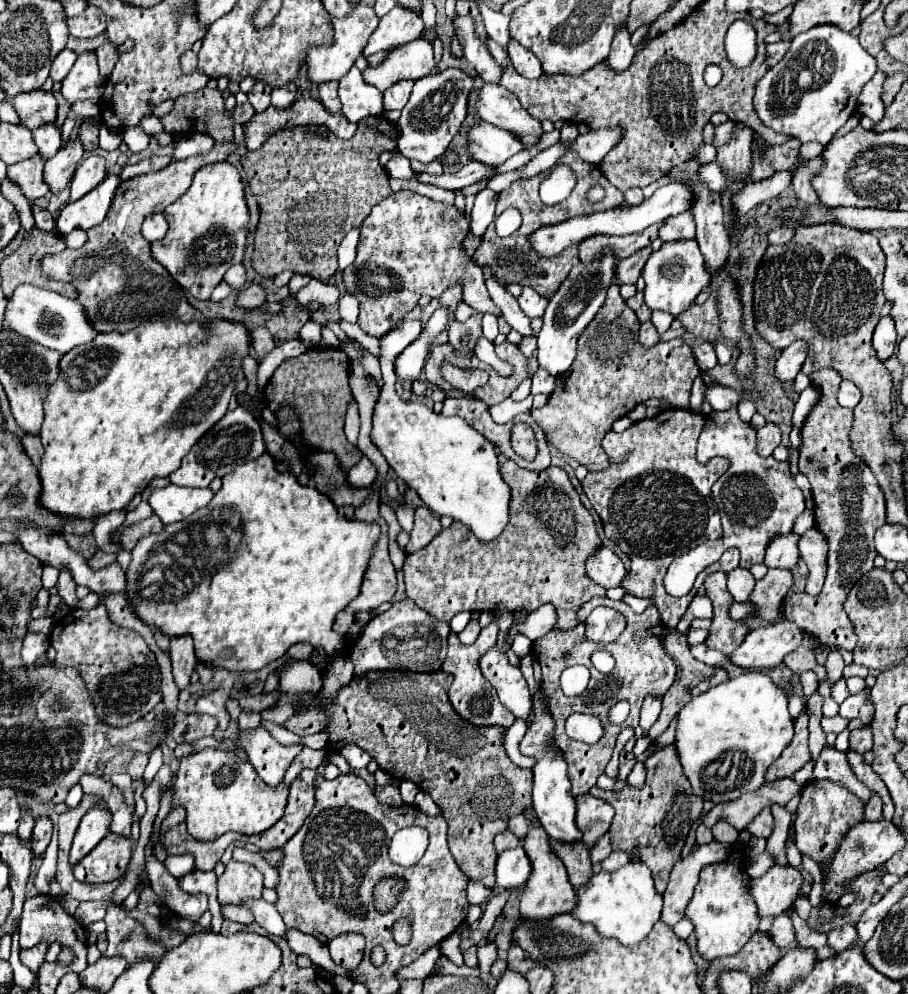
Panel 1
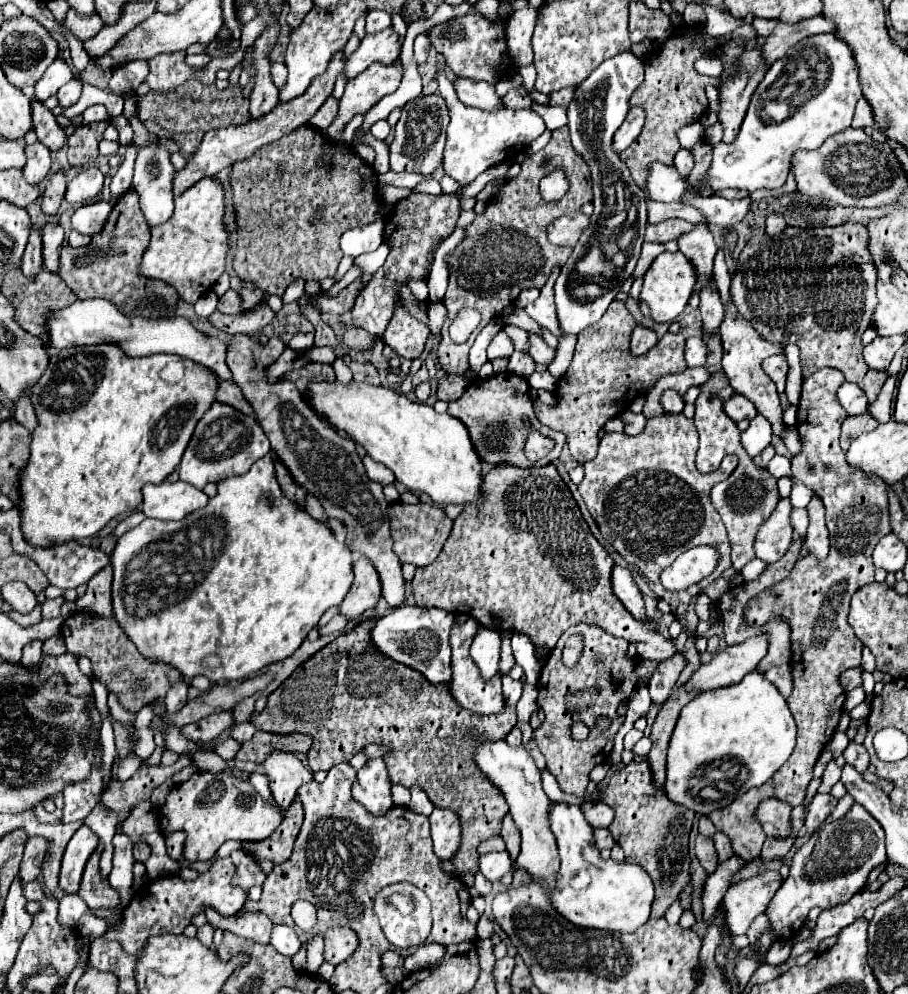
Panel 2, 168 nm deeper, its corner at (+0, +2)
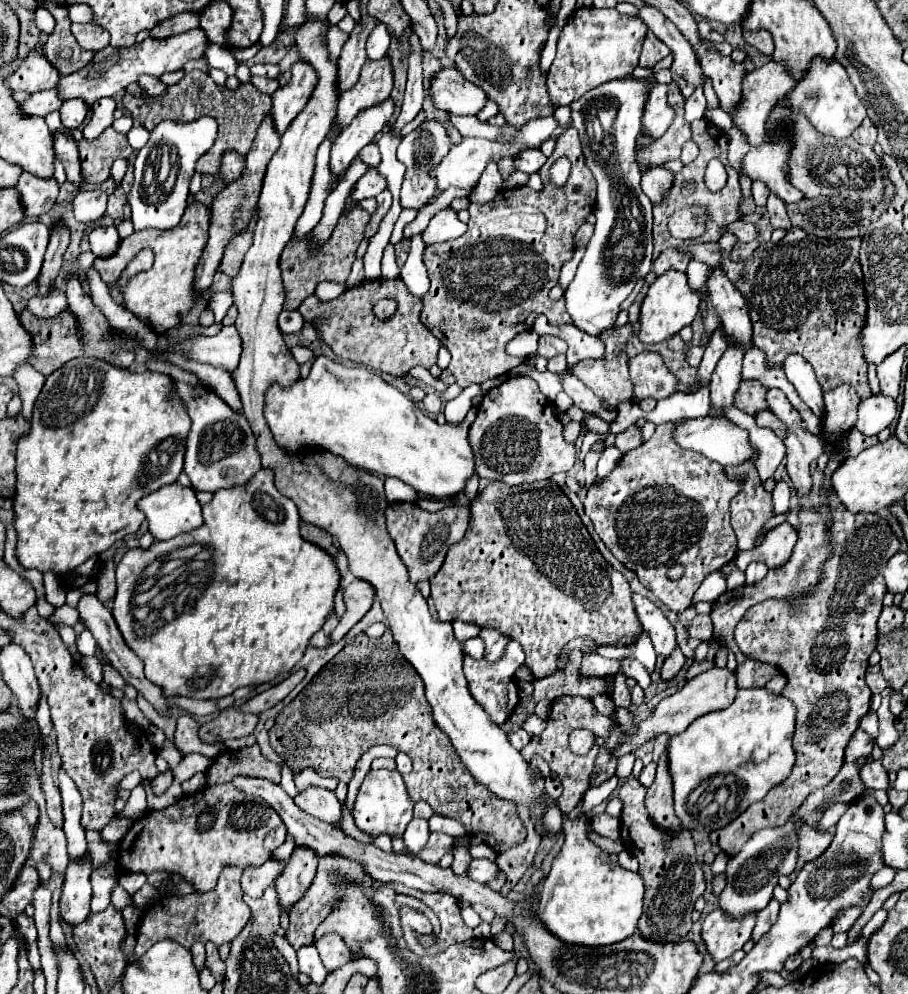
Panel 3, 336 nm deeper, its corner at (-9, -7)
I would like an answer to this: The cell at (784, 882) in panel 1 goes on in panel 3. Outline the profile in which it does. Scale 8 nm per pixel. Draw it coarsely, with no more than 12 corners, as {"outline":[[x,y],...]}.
{"outline":[[717,908],[703,920],[701,938],[721,962],[751,938],[755,914],[727,920]]}

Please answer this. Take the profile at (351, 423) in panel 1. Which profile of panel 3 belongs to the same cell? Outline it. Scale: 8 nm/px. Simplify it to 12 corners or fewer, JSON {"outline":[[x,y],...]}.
{"outline":[[385,478],[389,502],[417,502],[419,494],[397,478]]}

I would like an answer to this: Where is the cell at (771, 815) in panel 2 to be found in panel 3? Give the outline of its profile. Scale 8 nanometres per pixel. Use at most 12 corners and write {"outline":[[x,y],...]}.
{"outline":[[799,824],[799,860],[819,858],[833,836]]}

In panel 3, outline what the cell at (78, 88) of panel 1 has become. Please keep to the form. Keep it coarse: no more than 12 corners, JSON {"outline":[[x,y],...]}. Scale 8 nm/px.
{"outline":[[67,100],[61,106],[61,122],[67,130],[83,124],[87,104]]}

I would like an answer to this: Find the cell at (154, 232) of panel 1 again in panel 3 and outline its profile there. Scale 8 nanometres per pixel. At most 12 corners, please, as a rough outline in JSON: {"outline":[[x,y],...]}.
{"outline":[[163,120],[133,160],[135,232],[181,222],[217,122]]}

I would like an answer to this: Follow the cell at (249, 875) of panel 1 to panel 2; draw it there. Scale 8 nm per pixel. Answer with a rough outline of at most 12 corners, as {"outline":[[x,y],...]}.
{"outline":[[230,857],[196,881],[142,885],[106,931],[132,955],[154,935],[180,935],[210,905],[230,917],[246,901]]}

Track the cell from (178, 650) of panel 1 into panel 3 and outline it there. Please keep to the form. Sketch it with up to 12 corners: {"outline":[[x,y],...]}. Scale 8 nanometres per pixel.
{"outline":[[191,714],[177,718],[173,736],[181,756],[215,758],[221,750],[199,740],[199,724]]}

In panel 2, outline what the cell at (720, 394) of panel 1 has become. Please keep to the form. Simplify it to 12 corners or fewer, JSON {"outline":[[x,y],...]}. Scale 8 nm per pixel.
{"outline":[[734,393],[724,411],[736,423],[752,419],[758,411],[750,399]]}

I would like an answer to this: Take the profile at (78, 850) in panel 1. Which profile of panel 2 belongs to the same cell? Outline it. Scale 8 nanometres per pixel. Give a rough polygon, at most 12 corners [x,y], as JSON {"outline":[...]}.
{"outline":[[82,825],[70,839],[60,887],[76,893],[88,857],[98,845],[96,833]]}

